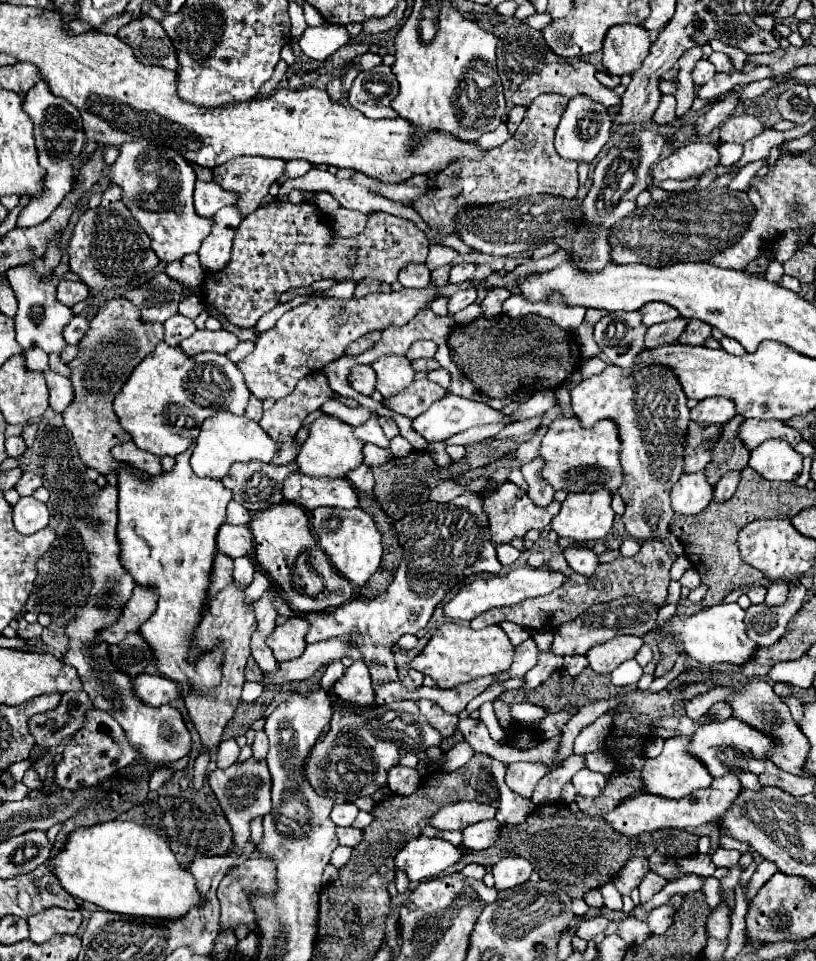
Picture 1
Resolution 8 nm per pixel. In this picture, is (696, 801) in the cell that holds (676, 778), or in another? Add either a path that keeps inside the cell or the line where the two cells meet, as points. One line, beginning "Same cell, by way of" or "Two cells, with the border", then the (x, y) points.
Two cells, with the border (641, 790), (648, 795), (680, 800), (695, 790), (708, 788), (714, 779)

